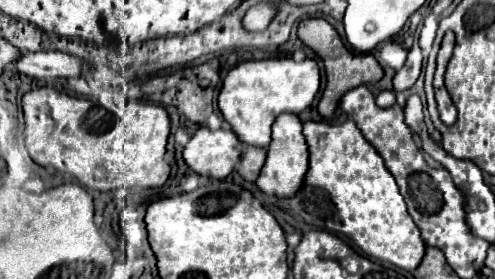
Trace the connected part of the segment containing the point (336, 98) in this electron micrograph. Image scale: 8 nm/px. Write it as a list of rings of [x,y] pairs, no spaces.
[[[306,18],[306,20],[302,20],[300,26],[298,26],[298,38],[322,58],[324,68],[326,68],[328,82],[326,82],[326,90],[324,90],[320,102],[318,102],[318,112],[324,118],[332,118],[334,116],[334,112],[336,112],[336,108],[340,104],[340,98],[348,90],[352,90],[352,88],[356,88],[360,84],[378,82],[382,78],[382,74],[384,74],[380,64],[376,62],[376,58],[372,54],[354,54],[354,52],[350,52],[344,46],[344,42],[340,40],[338,32],[324,18]]]

